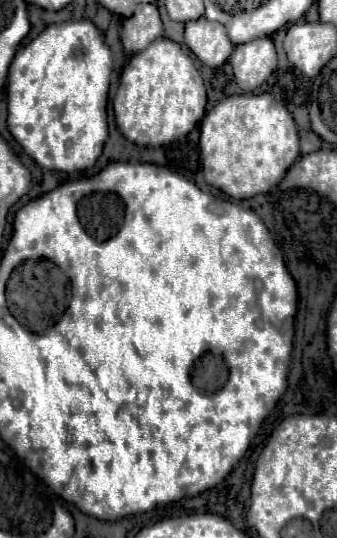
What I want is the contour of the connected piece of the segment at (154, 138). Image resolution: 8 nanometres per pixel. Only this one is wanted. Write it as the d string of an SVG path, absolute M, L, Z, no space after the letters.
M170 38L154 40L124 66L114 96L114 114L120 132L138 146L166 146L184 138L204 116L206 88L194 60Z

